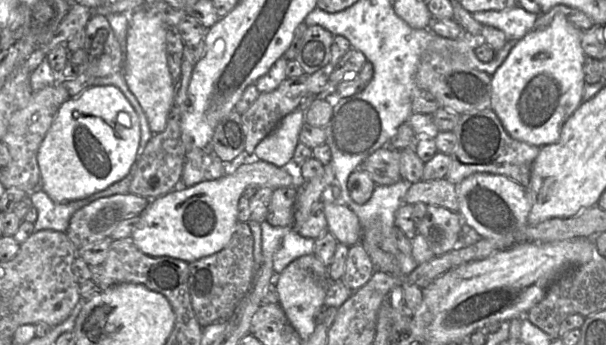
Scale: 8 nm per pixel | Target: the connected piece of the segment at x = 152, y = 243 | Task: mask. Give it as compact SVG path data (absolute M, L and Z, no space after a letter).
M263 160L242 164L232 174L193 186L172 190L152 199L132 235L137 248L152 257L168 256L188 263L219 252L229 243L238 220L238 202L250 185L272 190L282 187L300 188L305 180L293 177L283 168Z

